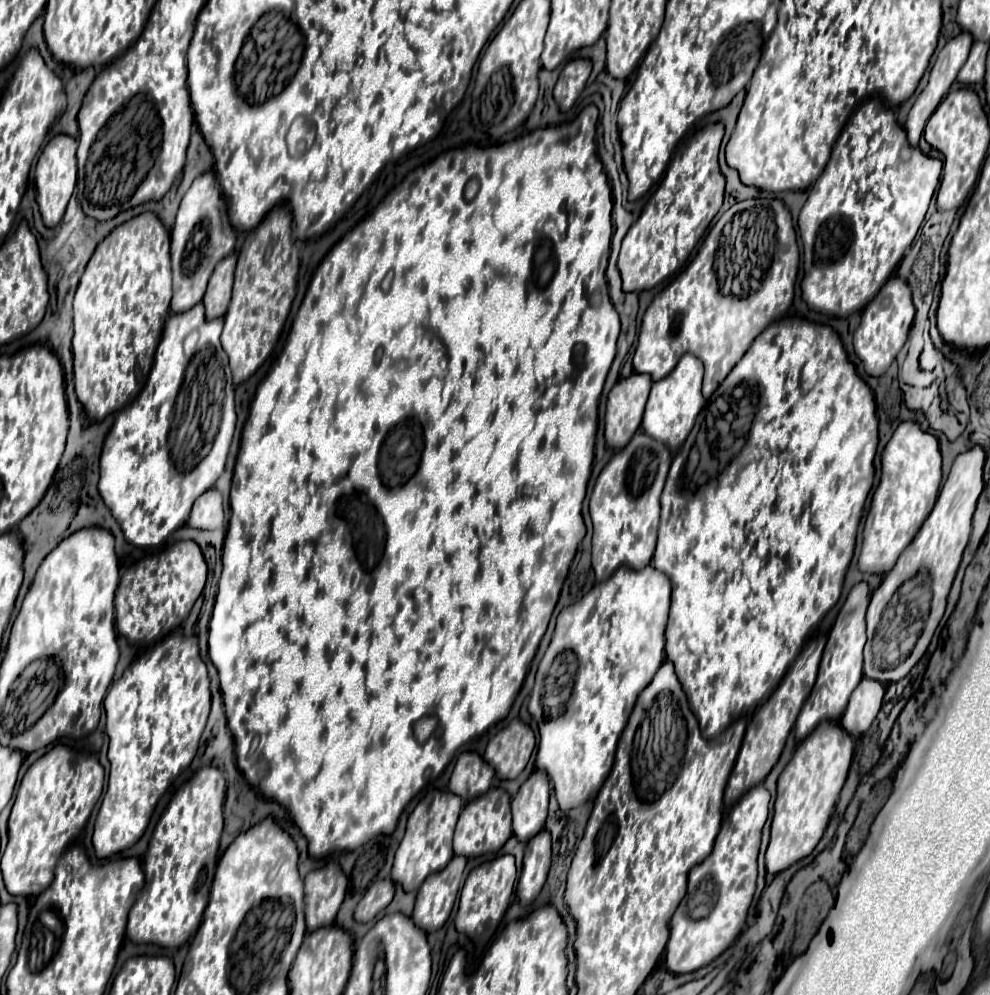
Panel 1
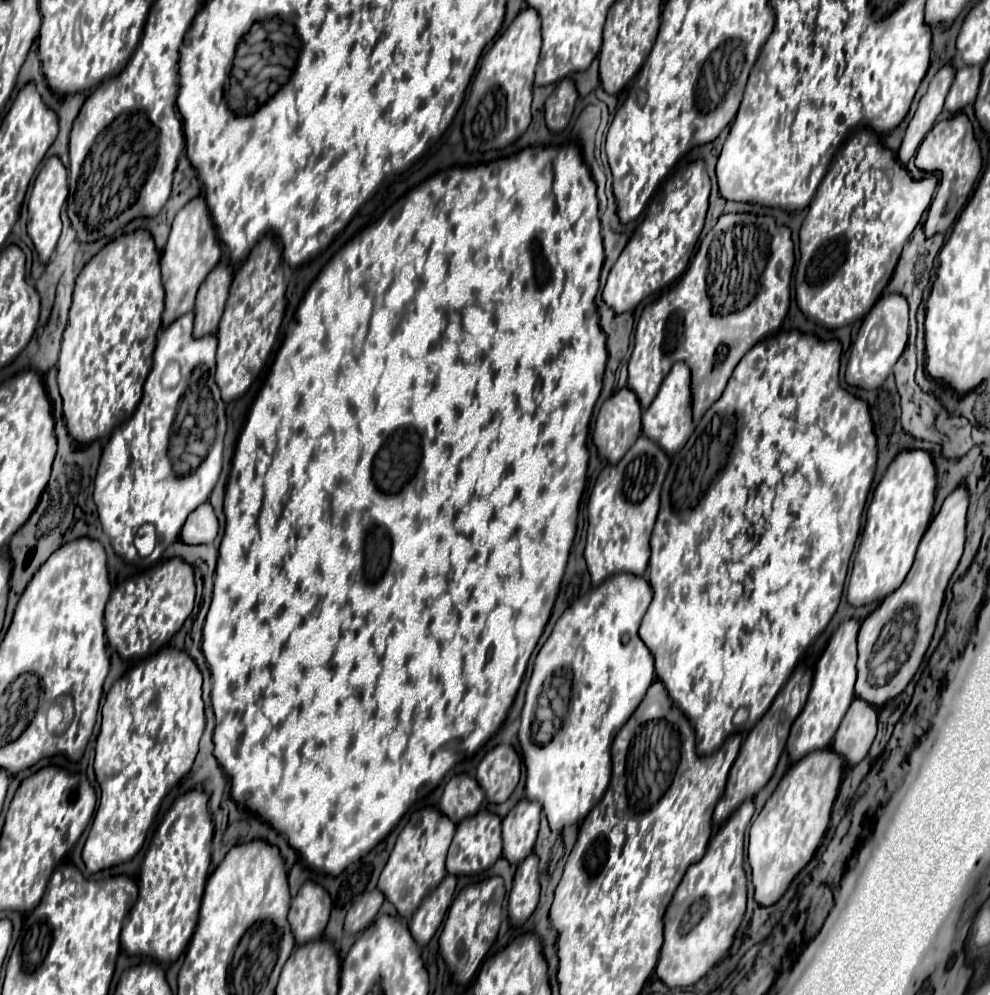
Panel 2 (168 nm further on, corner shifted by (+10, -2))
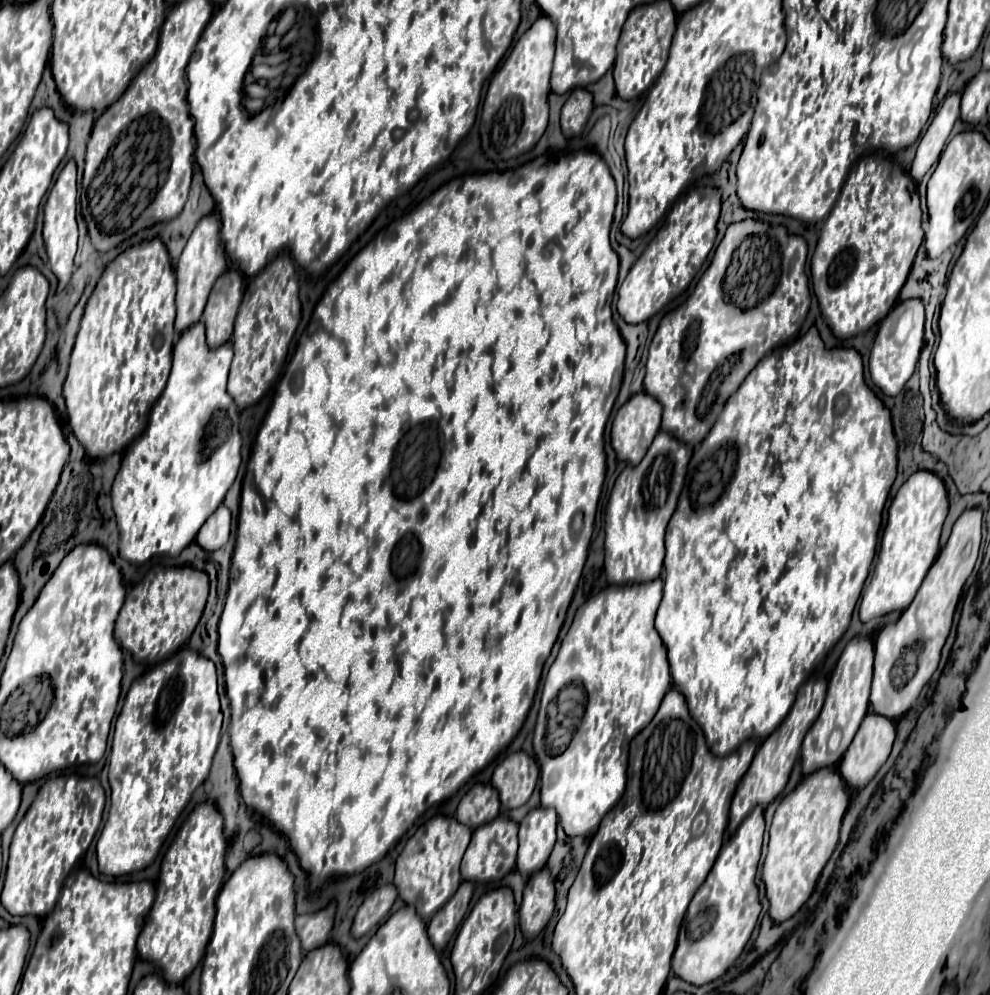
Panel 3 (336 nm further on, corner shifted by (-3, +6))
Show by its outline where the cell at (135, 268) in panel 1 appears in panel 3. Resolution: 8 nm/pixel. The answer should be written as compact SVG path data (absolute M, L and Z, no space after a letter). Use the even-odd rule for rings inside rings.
M158 237L122 251L106 265L90 295L64 383L70 427L90 457L122 451L144 431L152 403L160 397L170 373L174 295L174 267Z

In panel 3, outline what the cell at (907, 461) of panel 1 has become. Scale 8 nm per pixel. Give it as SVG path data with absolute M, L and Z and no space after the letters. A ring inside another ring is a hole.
M932 471L912 473L898 489L888 507L888 521L882 531L878 561L870 583L860 599L860 619L886 615L888 611L904 611L914 599L926 571L940 551L940 531L948 515L948 499L942 479Z

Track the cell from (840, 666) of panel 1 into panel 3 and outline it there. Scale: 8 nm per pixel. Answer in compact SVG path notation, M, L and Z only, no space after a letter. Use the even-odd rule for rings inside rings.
M856 635L844 647L844 651L832 671L824 707L822 707L818 719L814 721L814 725L810 727L810 731L806 733L804 743L802 743L802 771L804 771L804 775L810 775L816 769L826 767L826 765L836 765L842 759L848 745L852 743L852 737L856 735L864 715L868 713L872 659L874 659L874 647L872 647L872 639L868 635ZM834 733L838 733L836 743L832 741Z

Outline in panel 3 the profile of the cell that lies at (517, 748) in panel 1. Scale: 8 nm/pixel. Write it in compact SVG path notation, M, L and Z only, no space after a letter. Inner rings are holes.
M524 751L504 757L492 773L492 785L498 789L504 809L524 805L536 787L536 779L538 765L534 765L534 759Z

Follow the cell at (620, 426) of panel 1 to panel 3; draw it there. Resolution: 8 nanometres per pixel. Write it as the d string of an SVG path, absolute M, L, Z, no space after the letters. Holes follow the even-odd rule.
M648 393L632 395L614 415L612 421L612 447L618 459L638 465L650 447L654 435L660 431L662 407Z

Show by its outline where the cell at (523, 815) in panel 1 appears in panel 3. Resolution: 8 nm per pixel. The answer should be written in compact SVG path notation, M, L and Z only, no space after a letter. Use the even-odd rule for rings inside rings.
M536 807L520 821L520 849L518 849L518 871L530 877L542 869L556 841L558 815L554 809Z

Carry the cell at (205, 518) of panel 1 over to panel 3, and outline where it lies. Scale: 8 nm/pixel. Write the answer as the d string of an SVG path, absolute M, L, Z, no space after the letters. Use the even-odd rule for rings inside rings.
M222 503L198 531L196 543L206 551L214 551L214 549L220 549L222 545L226 545L228 537L230 537L230 511Z

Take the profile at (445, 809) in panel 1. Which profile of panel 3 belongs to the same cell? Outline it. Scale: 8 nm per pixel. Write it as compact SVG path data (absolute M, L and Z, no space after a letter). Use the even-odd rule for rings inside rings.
M436 815L428 819L418 831L408 839L402 853L396 859L396 875L394 885L400 893L400 897L414 905L416 913L422 917L424 923L430 921L430 917L454 895L458 889L462 877L460 877L460 861L462 855L470 843L472 829L466 829L466 825L458 825L456 817L444 817Z

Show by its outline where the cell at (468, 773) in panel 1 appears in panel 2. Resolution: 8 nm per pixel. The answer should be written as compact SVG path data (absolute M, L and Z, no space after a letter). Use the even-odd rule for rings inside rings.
M455 775L445 785L439 809L453 823L461 823L467 817L473 817L483 807L483 799L485 793L481 793L481 787L473 777Z

